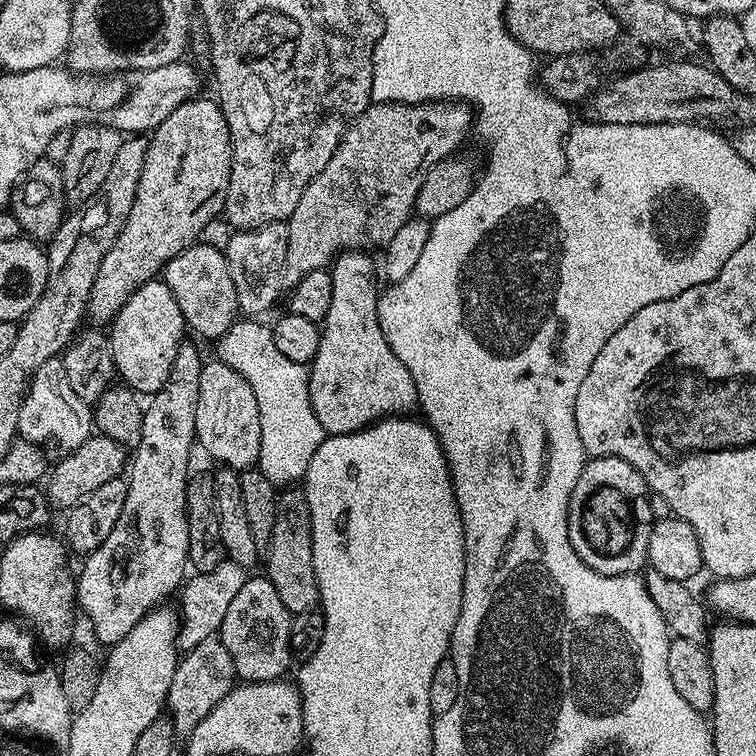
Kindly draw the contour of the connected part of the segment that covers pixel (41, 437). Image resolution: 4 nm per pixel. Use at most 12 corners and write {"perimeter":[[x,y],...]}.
{"perimeter":[[42,362],[28,381],[17,433],[60,450],[82,446],[94,412],[66,378]]}

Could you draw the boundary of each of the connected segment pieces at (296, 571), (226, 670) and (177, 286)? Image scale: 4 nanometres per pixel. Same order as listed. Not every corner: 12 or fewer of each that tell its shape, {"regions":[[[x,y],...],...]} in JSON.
{"regions":[[[303,487],[277,495],[268,581],[293,614],[319,605]],[[219,635],[183,653],[167,715],[187,734],[237,683]],[[197,242],[162,279],[185,325],[216,342],[240,307],[223,251]]]}

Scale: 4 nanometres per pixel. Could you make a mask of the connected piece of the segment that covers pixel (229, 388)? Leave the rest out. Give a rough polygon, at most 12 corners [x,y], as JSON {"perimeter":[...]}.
{"perimeter":[[209,359],[196,438],[217,461],[255,469],[262,426],[244,378]]}

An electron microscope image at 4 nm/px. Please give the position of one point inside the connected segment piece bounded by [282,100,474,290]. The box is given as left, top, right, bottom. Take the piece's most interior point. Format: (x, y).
(368, 190)

